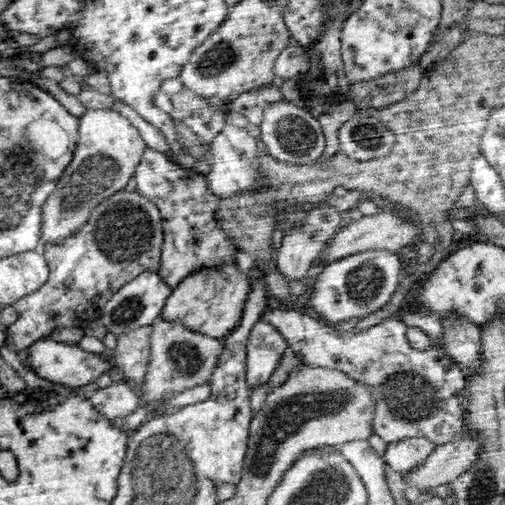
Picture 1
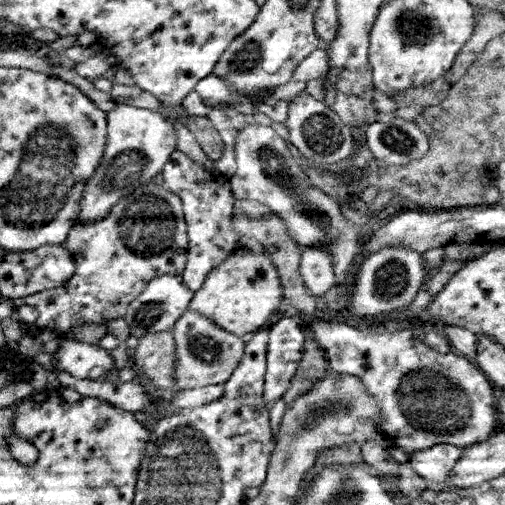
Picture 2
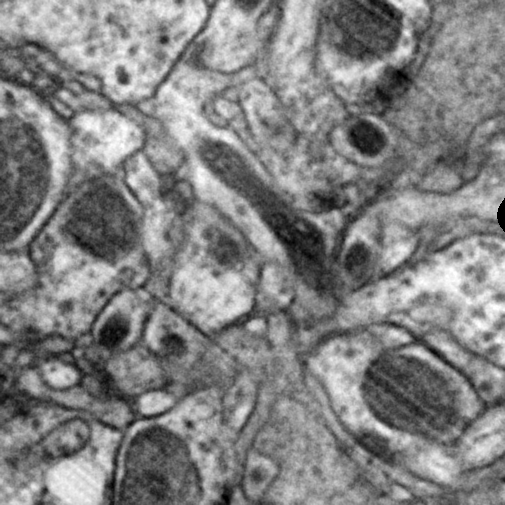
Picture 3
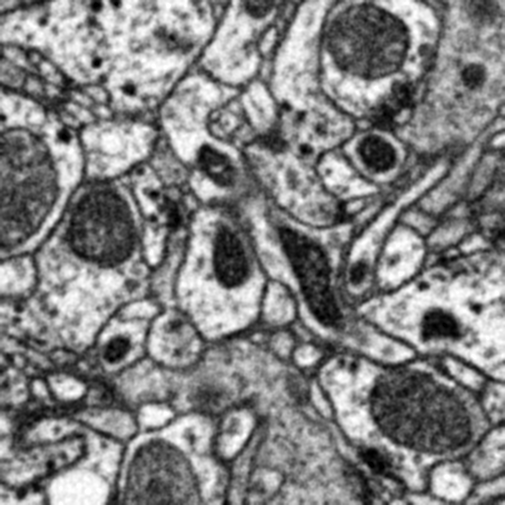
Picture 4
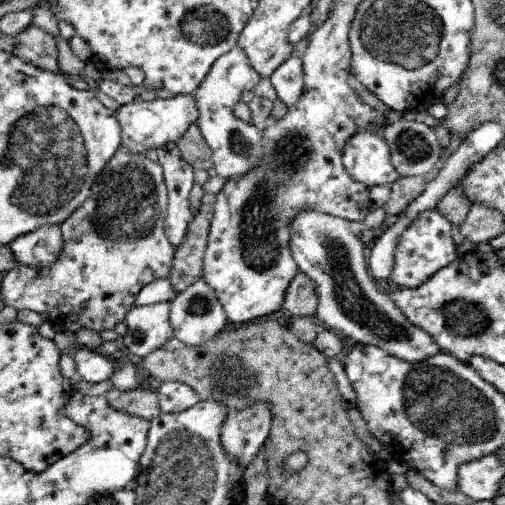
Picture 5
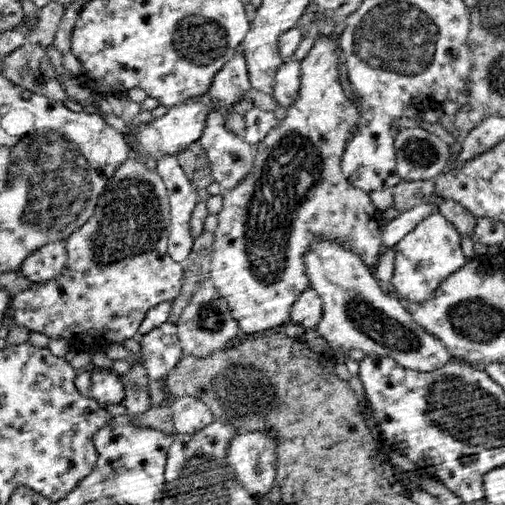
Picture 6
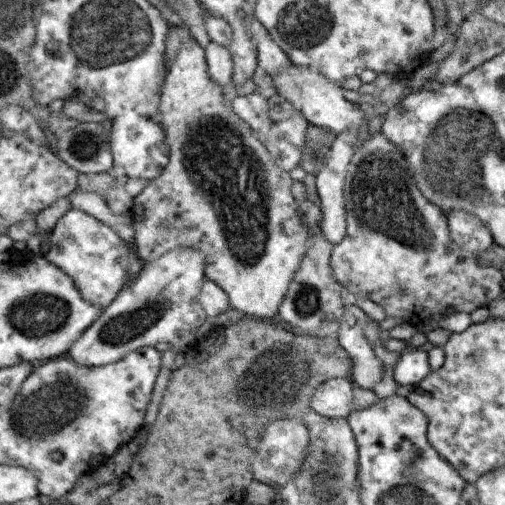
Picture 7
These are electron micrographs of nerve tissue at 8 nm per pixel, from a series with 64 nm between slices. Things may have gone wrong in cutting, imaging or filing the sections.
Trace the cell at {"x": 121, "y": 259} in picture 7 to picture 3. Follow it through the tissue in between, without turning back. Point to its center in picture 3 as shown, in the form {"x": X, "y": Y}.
{"x": 398, "y": 242}

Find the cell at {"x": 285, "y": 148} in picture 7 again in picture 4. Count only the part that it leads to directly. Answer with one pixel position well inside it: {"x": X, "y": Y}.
{"x": 307, "y": 260}

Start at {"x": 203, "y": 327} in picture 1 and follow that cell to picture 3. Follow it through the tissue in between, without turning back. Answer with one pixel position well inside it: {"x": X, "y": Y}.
{"x": 213, "y": 282}

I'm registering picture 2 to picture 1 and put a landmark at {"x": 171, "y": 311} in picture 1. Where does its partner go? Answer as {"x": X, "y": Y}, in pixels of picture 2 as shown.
{"x": 195, "y": 310}

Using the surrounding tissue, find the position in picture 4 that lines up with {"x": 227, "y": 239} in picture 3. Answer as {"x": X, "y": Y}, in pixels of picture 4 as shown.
{"x": 232, "y": 252}

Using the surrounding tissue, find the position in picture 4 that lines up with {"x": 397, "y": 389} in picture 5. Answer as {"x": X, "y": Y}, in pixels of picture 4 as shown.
{"x": 373, "y": 399}

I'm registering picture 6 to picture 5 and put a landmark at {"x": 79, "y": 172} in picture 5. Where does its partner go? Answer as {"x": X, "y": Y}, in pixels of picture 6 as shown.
{"x": 85, "y": 194}

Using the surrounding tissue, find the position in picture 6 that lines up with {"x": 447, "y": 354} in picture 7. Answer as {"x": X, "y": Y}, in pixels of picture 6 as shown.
{"x": 71, "y": 377}

